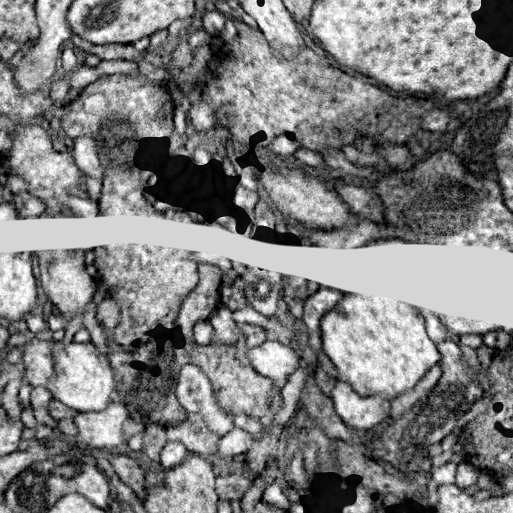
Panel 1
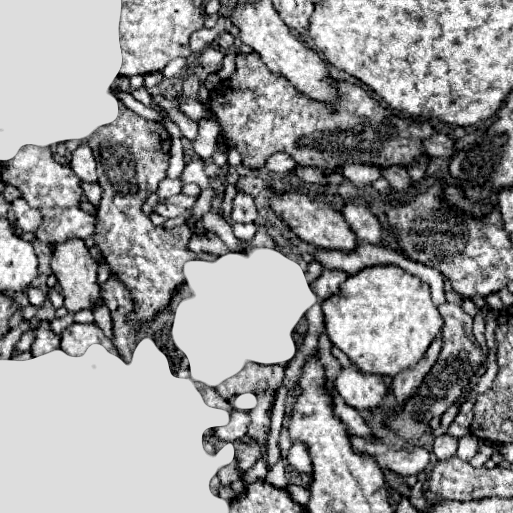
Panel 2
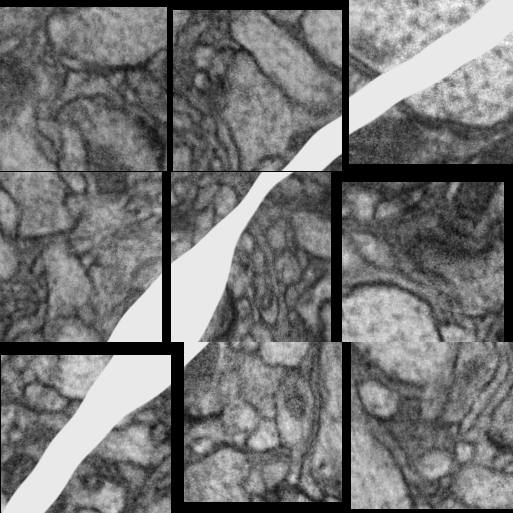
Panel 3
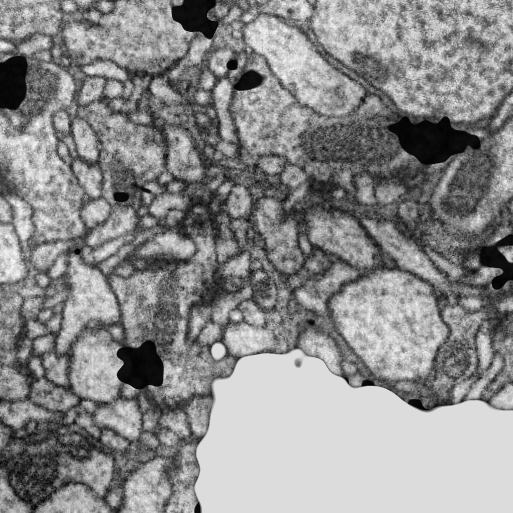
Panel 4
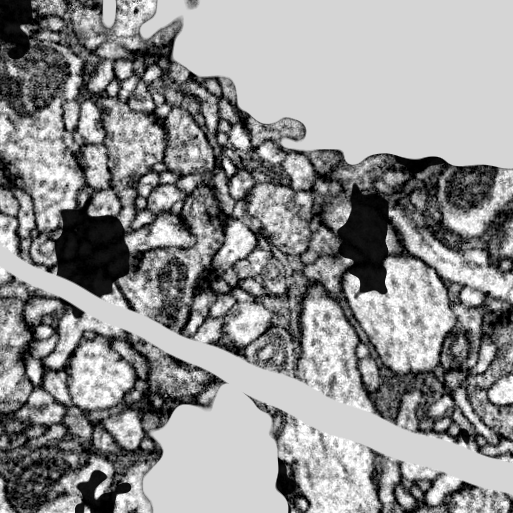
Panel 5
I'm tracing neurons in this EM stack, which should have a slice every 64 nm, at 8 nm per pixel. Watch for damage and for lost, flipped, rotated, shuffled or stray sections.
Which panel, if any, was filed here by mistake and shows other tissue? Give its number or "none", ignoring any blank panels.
none

